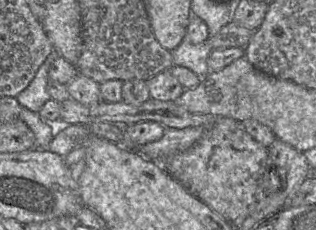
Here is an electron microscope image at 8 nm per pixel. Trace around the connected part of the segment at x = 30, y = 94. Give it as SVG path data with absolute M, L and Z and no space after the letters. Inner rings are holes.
M53 49L45 62L39 67L28 87L16 96L22 107L38 113L45 102L50 100L51 97L47 91L48 73L56 57L59 57L59 54Z

